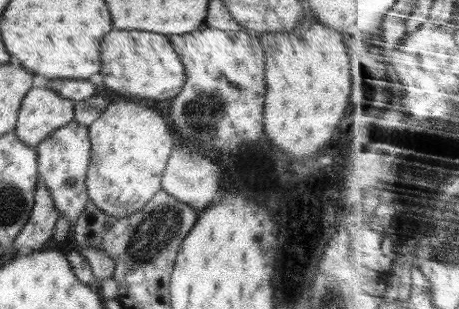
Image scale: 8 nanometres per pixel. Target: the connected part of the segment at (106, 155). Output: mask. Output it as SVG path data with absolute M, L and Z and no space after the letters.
M130 98L111 102L101 112L99 118L88 126L91 141L91 160L86 172L86 191L88 200L111 218L125 218L141 210L156 192L161 188L165 165L171 156L173 145L176 144L172 128L165 118L141 104L136 104Z

